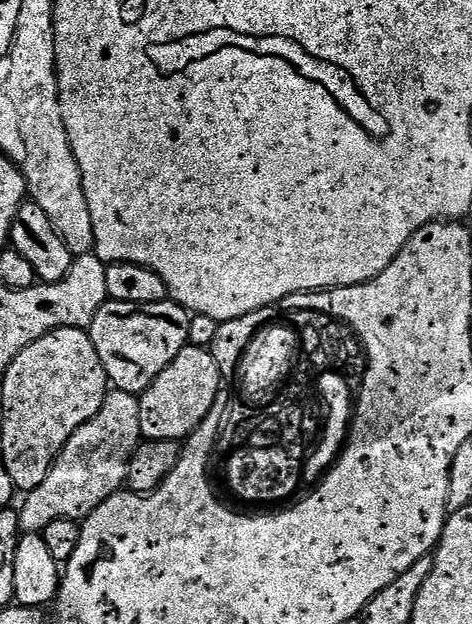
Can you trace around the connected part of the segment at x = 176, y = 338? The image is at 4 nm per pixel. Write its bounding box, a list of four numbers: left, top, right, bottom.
[86,300,191,394]

